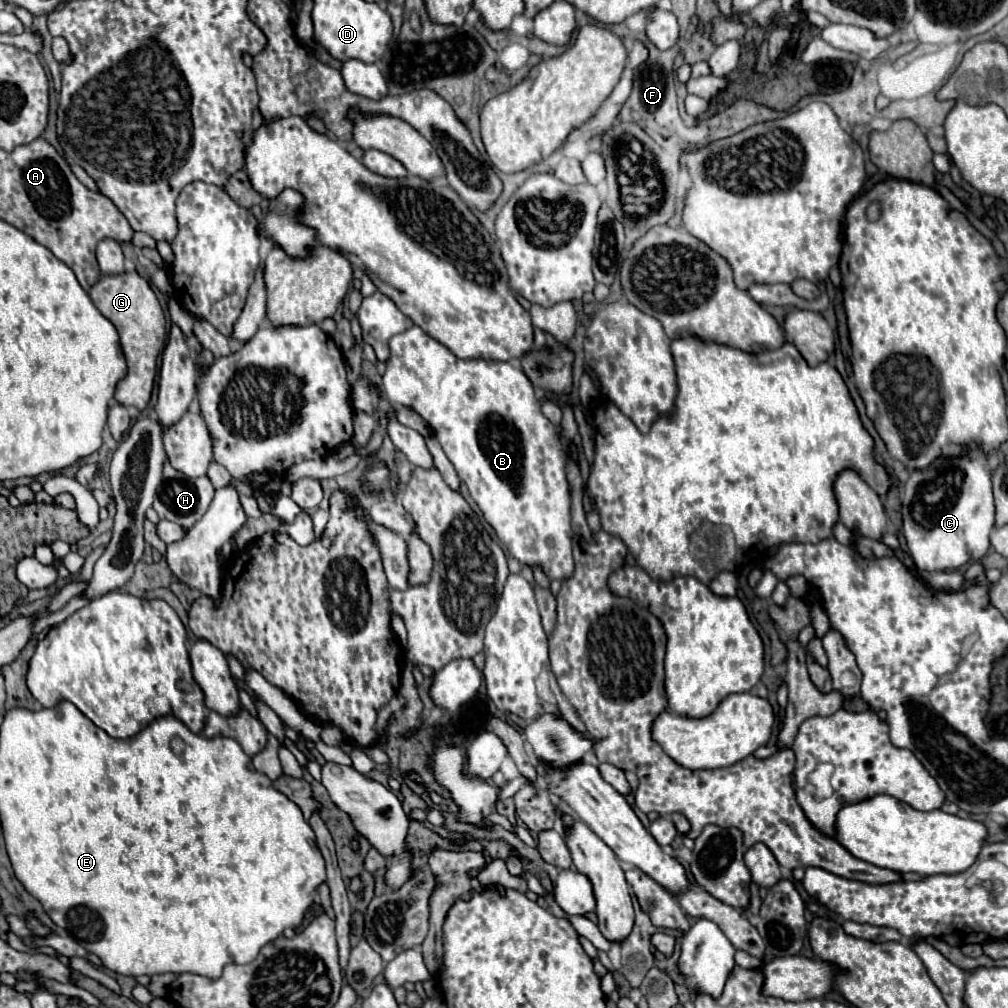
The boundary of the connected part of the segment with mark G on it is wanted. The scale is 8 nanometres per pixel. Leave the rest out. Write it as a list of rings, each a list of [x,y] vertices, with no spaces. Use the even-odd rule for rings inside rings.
[[[136,271],[122,273],[122,275],[102,275],[100,281],[90,289],[90,299],[94,301],[96,309],[116,327],[120,335],[120,345],[126,357],[126,375],[116,385],[114,399],[124,407],[134,405],[136,409],[144,409],[150,401],[154,375],[156,375],[156,359],[164,349],[166,341],[166,321],[162,307],[144,277]]]

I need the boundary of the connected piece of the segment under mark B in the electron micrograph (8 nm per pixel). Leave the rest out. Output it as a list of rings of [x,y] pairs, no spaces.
[[[414,325],[390,339],[390,361],[382,381],[390,403],[412,407],[430,425],[460,481],[468,487],[470,497],[478,503],[484,519],[492,525],[508,553],[522,565],[540,567],[550,581],[572,577],[570,487],[564,475],[566,455],[556,437],[556,425],[542,415],[532,383],[520,373],[520,367],[510,361],[458,359],[450,349]]]

